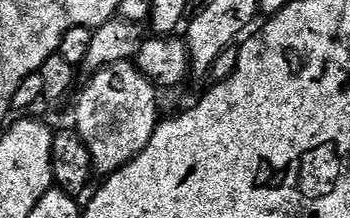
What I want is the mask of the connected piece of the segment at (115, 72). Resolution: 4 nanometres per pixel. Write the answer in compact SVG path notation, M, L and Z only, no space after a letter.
M134 62L114 63L108 67L102 67L100 71L94 72L90 76L91 80L87 83L87 88L83 92L80 90L79 104L75 107L74 130L78 131L79 136L85 141L85 145L91 154L91 165L96 172L100 171L100 176L106 177L113 174L117 169L121 169L130 159L137 157L145 145L153 137L155 128L160 122L159 99L157 88L137 70Z

